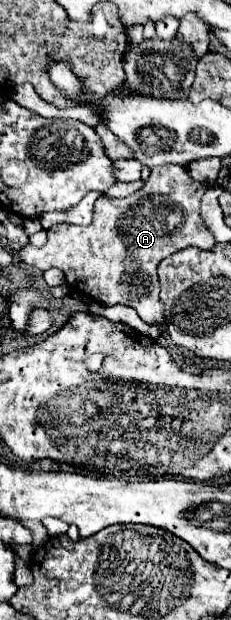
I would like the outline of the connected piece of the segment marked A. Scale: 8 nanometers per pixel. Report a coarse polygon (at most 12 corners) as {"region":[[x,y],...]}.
{"region":[[153,168],[19,260],[163,324],[159,262],[209,250],[205,184]]}

